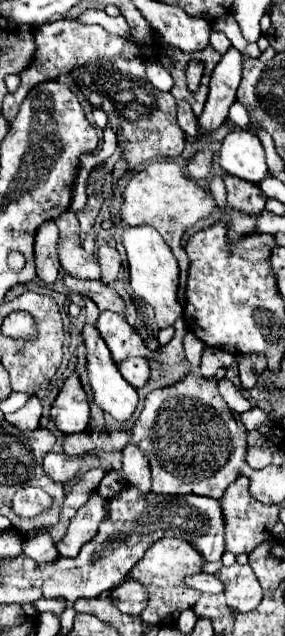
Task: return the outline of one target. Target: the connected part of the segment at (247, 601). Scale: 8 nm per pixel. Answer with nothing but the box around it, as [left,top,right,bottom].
[215,562,263,612]

